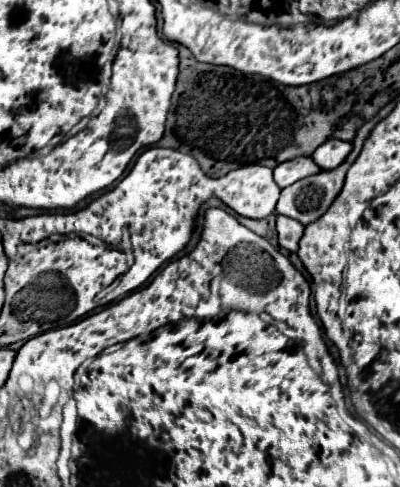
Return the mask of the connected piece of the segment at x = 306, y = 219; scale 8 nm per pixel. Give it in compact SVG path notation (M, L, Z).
M354 149L340 167L332 171L320 171L318 175L300 179L290 187L282 189L280 199L276 203L276 213L296 219L302 225L310 225L312 221L320 219L342 191L346 171L356 157L358 149Z

